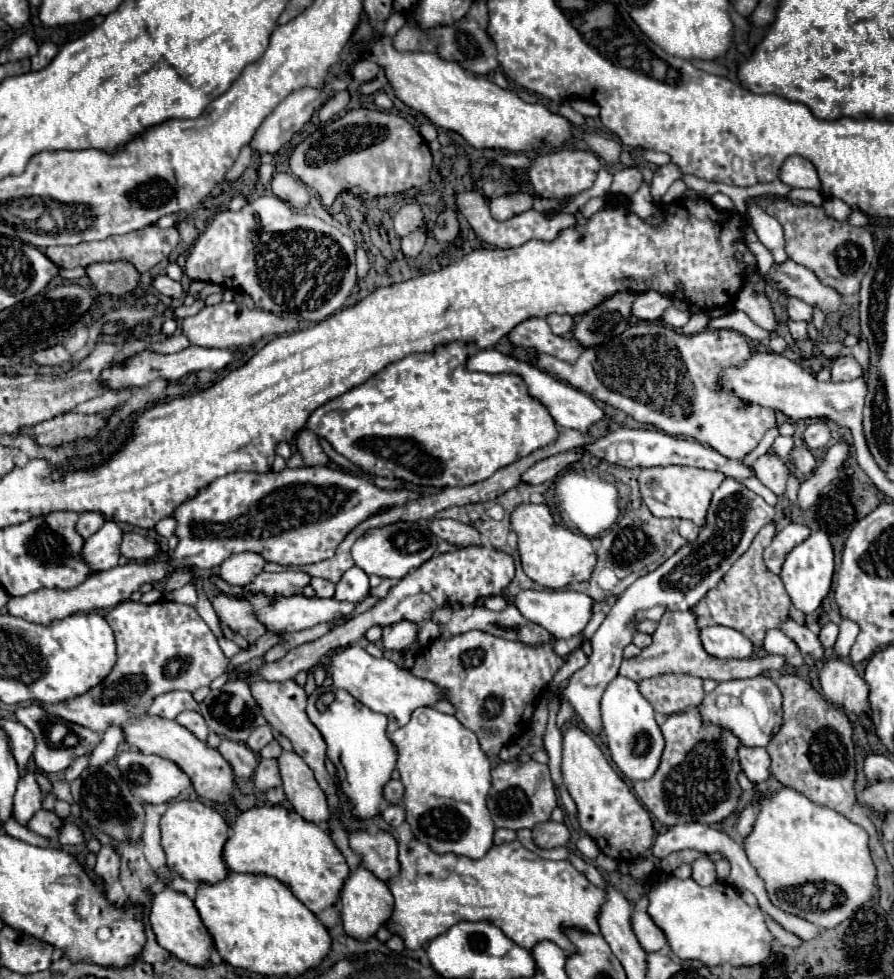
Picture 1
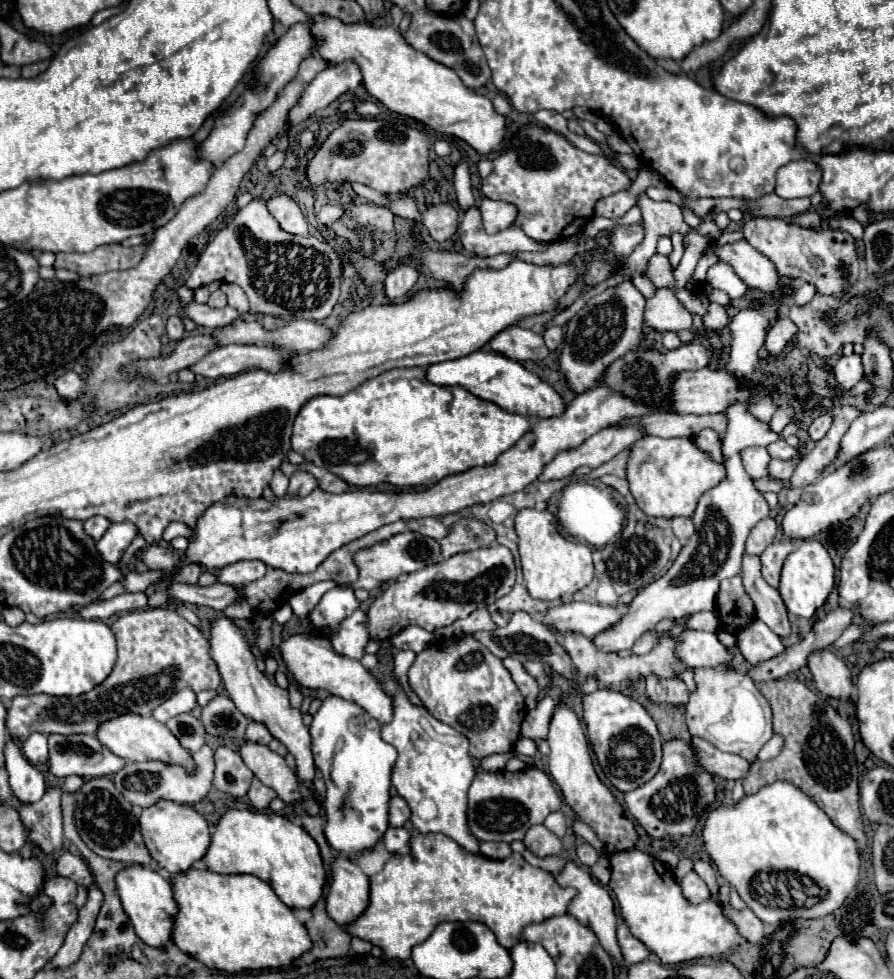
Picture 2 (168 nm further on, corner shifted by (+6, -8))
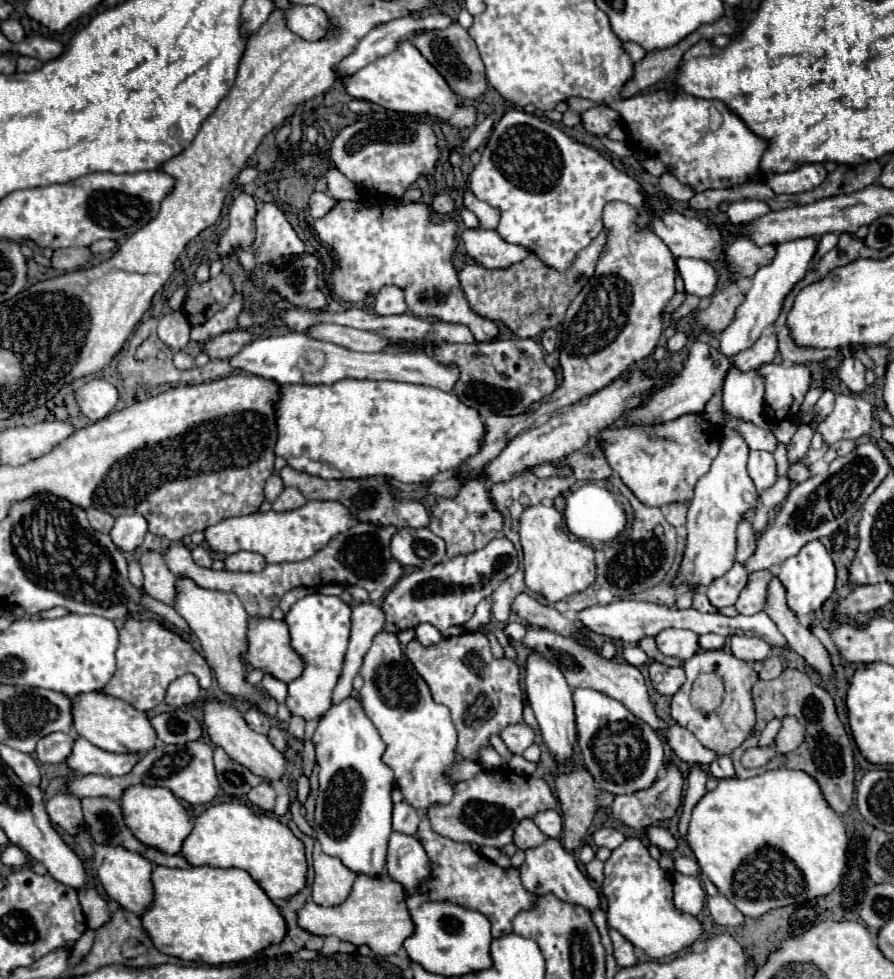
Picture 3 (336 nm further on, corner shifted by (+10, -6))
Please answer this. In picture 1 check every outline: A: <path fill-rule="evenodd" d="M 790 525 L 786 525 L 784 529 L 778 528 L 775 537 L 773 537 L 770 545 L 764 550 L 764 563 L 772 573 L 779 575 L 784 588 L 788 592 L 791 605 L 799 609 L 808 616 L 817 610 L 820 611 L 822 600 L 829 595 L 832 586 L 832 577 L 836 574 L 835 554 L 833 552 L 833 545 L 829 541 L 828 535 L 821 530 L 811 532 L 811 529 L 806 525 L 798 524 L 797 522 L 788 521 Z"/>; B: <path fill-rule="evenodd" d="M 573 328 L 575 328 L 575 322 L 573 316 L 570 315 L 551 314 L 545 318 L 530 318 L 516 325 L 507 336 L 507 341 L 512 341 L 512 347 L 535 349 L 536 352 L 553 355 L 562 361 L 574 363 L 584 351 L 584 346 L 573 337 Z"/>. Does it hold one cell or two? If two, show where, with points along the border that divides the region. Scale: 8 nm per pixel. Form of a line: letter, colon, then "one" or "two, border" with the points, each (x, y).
A: two, border (811, 532), (785, 557), (779, 574)
B: two, border (545, 318), (547, 325), (555, 334), (571, 334)

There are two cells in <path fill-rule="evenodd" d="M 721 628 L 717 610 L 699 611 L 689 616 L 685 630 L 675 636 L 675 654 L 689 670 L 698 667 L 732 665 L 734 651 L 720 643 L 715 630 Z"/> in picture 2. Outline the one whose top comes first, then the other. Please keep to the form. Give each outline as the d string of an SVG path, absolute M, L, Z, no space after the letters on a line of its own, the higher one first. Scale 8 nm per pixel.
M717 610L699 611L698 613L689 616L685 628L702 631L718 630L718 628L721 628L720 615L717 614Z
M685 628L675 636L675 654L689 670L698 667L716 667L720 664L732 665L734 651L720 643L715 631Z

